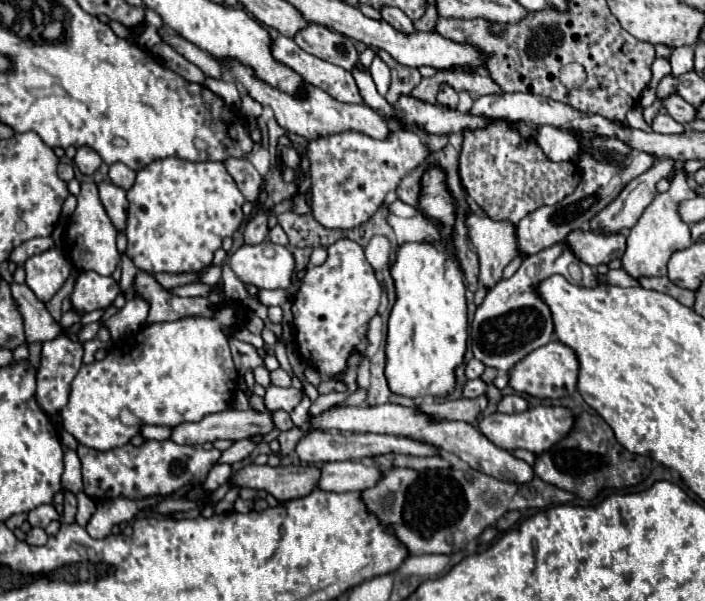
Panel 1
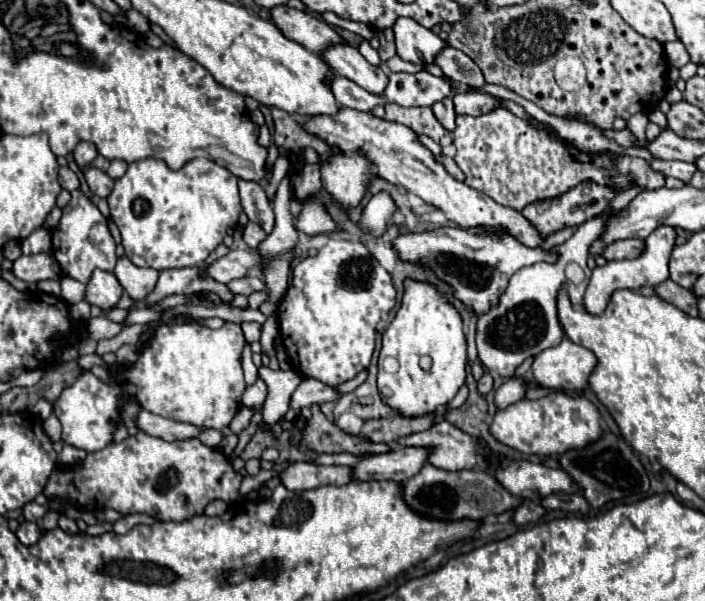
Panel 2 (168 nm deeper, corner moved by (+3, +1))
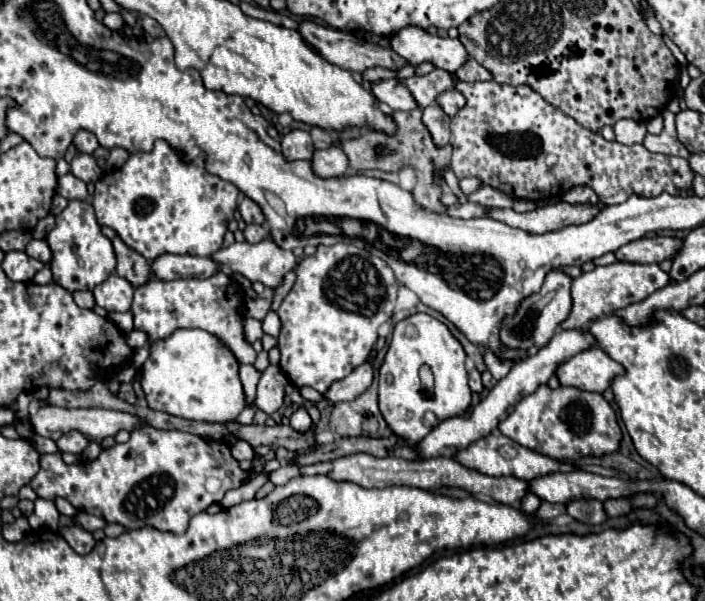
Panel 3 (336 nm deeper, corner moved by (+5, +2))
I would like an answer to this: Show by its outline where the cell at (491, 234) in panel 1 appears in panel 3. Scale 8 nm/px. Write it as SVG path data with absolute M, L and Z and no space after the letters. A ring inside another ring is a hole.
M560 201L526 213L516 213L512 209L492 209L488 217L498 219L510 227L524 229L528 233L546 233L568 225L588 223L592 217L596 217L596 213L600 213L598 205L568 205L566 201Z

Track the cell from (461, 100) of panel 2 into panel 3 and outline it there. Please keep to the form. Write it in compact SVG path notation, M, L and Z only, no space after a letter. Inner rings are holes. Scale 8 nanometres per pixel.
M450 89L450 91L444 91L436 97L436 105L442 107L442 111L448 115L448 117L454 117L458 109L464 107L464 95Z

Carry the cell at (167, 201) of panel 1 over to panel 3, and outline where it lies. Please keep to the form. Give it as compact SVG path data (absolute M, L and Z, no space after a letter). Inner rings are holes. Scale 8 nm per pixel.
M160 139L150 153L132 153L120 169L104 173L96 181L92 207L100 225L112 227L148 261L162 253L210 257L222 247L238 195L236 185L206 171L202 157L184 161Z

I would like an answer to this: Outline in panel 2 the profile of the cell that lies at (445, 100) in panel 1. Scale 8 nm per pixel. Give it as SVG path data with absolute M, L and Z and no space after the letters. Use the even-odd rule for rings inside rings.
M444 98L440 102L436 102L432 106L434 110L434 116L440 120L440 124L446 128L446 130L454 130L454 120L456 120L456 112L454 112L454 102L452 98Z

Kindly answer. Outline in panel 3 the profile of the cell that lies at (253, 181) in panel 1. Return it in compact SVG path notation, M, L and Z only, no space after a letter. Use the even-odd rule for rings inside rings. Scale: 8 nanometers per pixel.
M244 197L240 201L240 215L242 215L242 219L246 223L258 223L258 225L264 223L264 215L262 215L260 207L252 199L248 199L248 197Z

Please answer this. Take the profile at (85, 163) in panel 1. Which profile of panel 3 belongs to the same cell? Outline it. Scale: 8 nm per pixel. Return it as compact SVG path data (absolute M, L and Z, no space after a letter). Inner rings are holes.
M80 129L78 133L76 133L76 137L74 137L74 145L76 145L76 149L78 151L82 151L82 153L94 153L94 149L98 149L98 139L94 137L94 133L90 133L90 131L86 131L86 129Z

